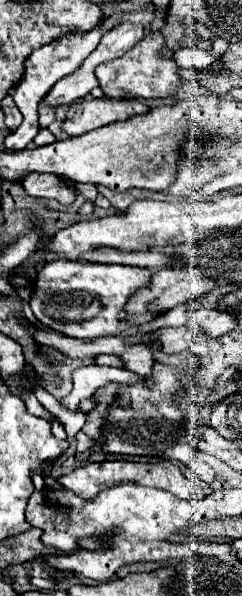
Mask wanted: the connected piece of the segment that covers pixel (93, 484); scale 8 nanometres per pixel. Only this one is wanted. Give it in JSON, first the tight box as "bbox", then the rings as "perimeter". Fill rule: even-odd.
{"bbox":[59,461,199,499],"perimeter":[[[105,461],[102,463],[89,463],[85,467],[73,469],[71,473],[59,477],[59,483],[73,491],[75,495],[83,497],[83,499],[93,499],[101,489],[119,485],[119,483],[137,483],[137,485],[147,485],[147,487],[157,487],[163,491],[169,491],[173,495],[177,495],[179,499],[191,499],[193,491],[199,491],[199,483],[187,479],[181,469],[177,465],[173,465],[171,461],[159,461],[159,463],[140,463],[131,461]]]}

